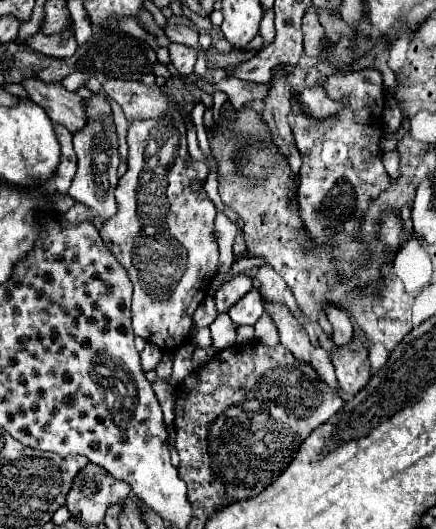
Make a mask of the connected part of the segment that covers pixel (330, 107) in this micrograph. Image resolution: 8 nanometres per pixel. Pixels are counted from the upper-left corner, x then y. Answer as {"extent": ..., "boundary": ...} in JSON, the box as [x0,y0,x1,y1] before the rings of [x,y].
{"extent":[301,86,343,122],"boundary":[[[315,86],[315,88],[311,88],[311,90],[303,90],[301,94],[303,94],[303,96],[301,96],[301,102],[303,102],[307,114],[309,114],[311,118],[315,118],[317,122],[323,120],[325,116],[337,114],[337,110],[343,106],[343,102],[331,100],[321,86]]]}

